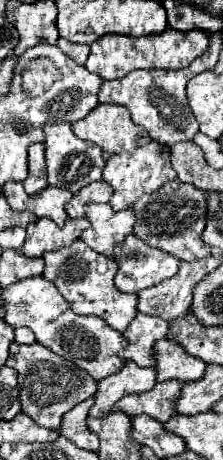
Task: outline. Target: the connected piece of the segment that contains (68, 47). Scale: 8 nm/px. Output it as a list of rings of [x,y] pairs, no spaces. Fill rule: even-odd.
[[[63,40],[63,52],[67,56],[71,56],[75,62],[85,64],[85,60],[89,56],[89,46],[87,44],[73,44],[73,42],[65,42]]]

